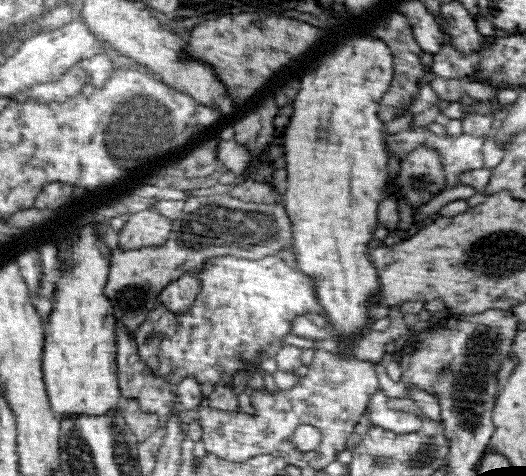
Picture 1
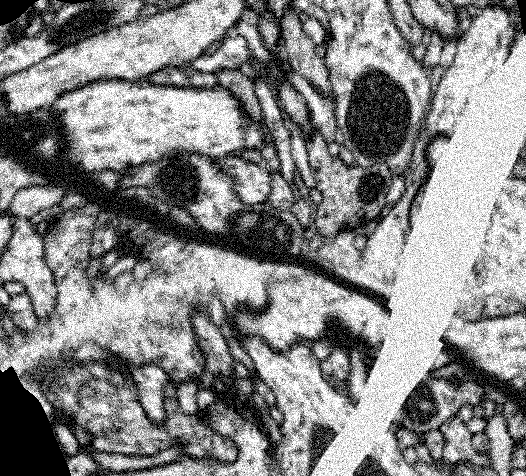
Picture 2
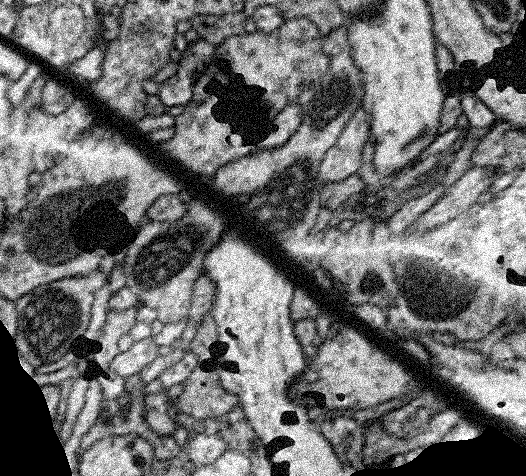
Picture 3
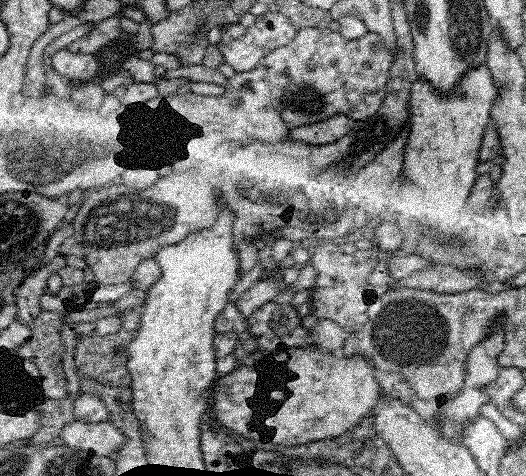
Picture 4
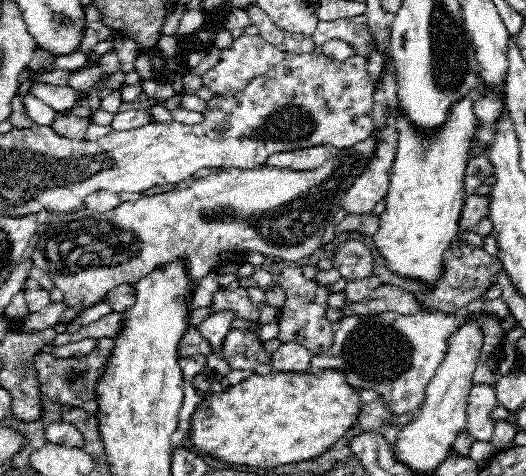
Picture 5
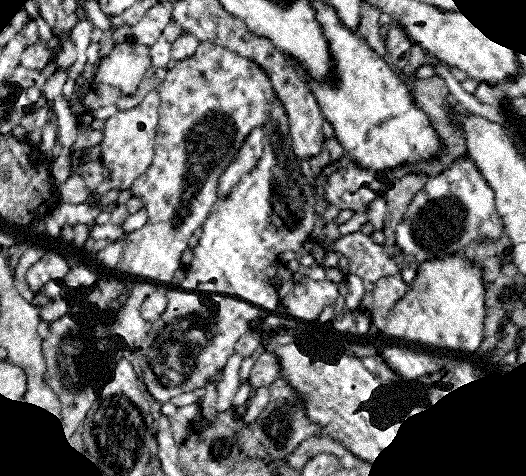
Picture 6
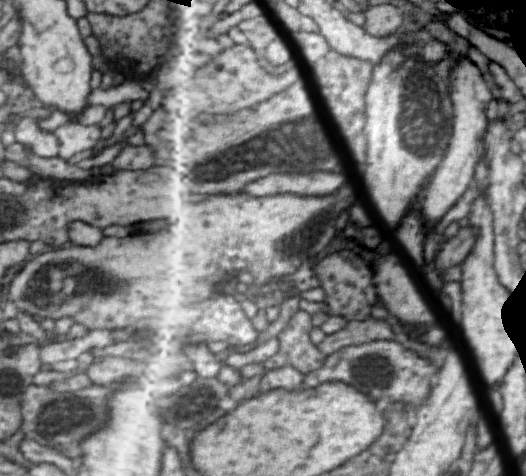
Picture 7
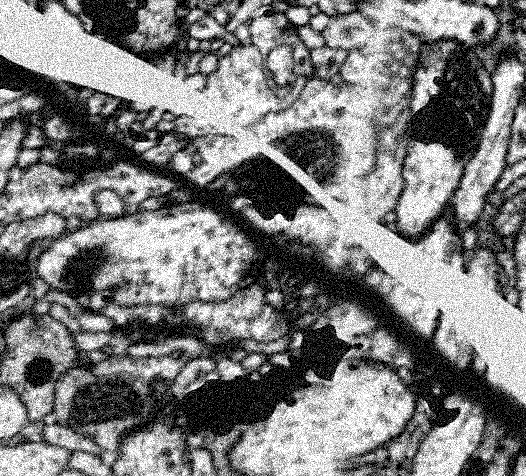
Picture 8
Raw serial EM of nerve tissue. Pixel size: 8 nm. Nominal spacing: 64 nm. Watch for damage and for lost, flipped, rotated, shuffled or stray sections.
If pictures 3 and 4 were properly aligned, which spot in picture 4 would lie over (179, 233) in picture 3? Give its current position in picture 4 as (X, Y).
(143, 206)

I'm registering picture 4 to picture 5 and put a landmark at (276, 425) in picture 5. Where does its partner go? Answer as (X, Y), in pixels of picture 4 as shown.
(308, 403)

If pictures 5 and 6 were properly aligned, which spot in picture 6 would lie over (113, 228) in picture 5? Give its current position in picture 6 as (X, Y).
(184, 316)

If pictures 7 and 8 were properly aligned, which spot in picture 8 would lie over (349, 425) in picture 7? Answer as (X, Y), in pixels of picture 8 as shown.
(373, 408)

